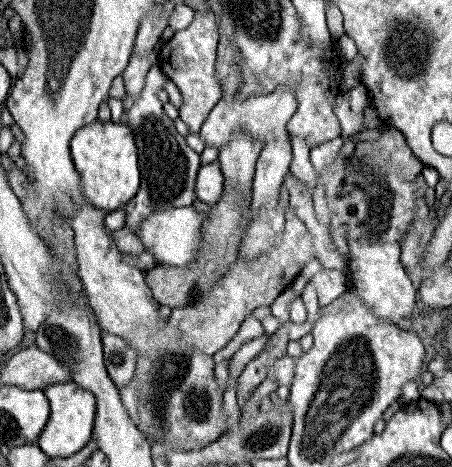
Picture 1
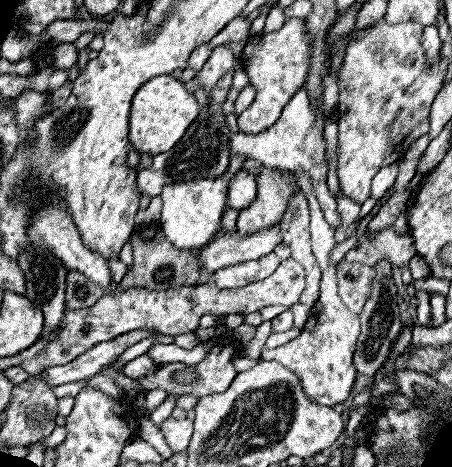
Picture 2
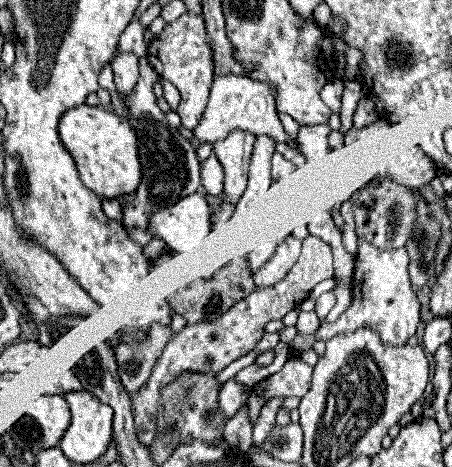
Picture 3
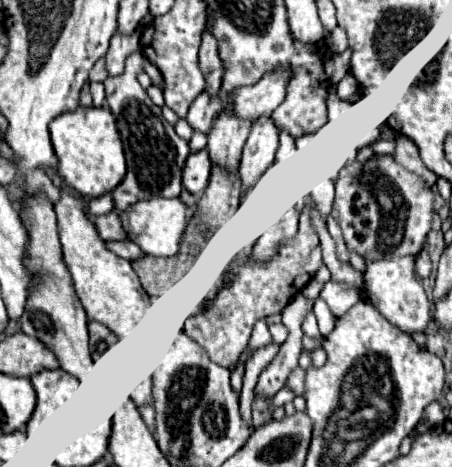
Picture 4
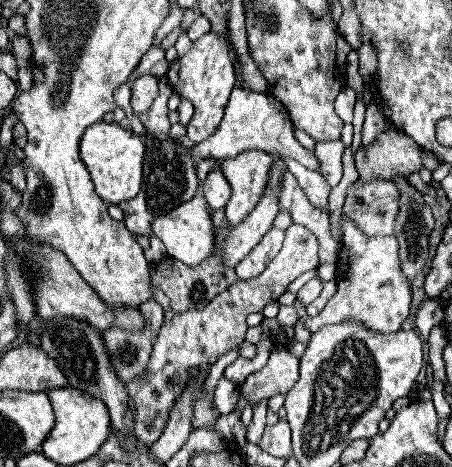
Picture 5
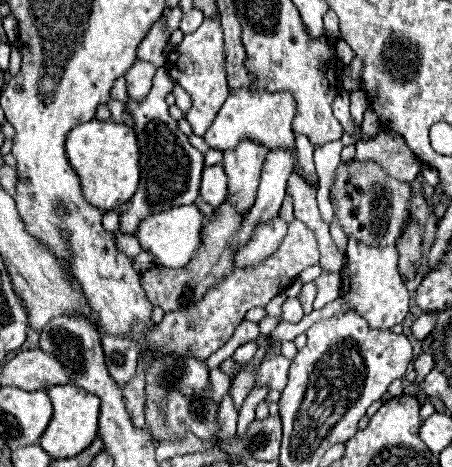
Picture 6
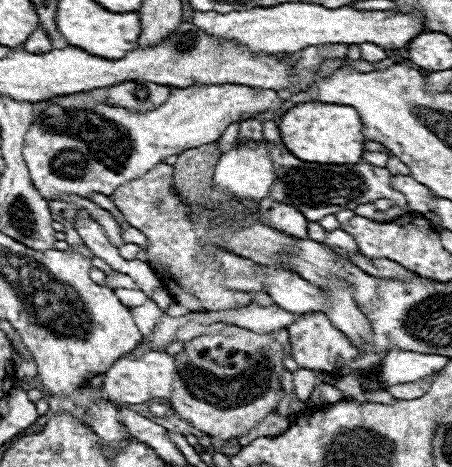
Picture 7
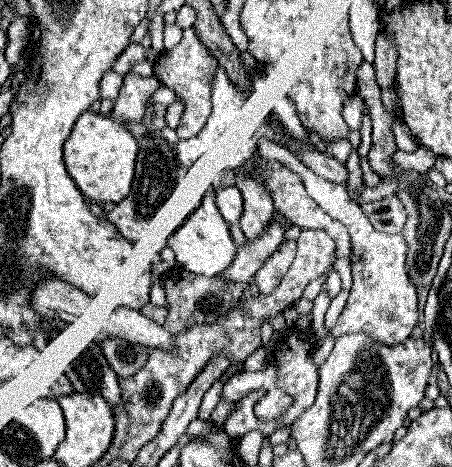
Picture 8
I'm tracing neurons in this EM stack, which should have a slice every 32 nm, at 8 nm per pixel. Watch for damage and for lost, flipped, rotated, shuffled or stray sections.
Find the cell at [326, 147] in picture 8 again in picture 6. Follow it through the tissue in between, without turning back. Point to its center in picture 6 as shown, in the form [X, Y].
[326, 159]

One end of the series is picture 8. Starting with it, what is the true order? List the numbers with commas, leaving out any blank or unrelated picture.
8, 2, 5, 3, 6, 1, 4, 7

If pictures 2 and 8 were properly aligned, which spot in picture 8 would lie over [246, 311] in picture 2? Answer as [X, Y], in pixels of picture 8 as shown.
[295, 300]

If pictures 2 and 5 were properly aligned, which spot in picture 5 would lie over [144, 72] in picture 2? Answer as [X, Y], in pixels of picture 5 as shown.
[76, 128]

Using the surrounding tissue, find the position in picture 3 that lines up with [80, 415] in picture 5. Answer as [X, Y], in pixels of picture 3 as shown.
[92, 416]

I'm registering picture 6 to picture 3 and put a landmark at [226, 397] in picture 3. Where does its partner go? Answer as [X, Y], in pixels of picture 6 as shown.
[211, 389]

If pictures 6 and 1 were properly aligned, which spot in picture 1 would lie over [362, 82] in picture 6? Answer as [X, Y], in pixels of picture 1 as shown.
[365, 78]

